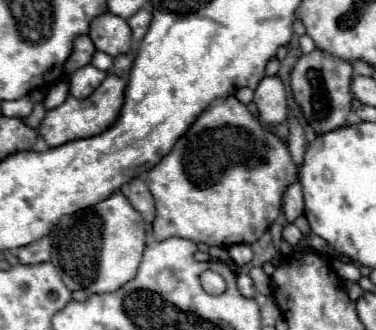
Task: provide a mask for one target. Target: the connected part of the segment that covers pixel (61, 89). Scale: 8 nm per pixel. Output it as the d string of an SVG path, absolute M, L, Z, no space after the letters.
M60 81L54 87L50 87L44 98L44 107L54 109L60 106L68 97L68 83Z

